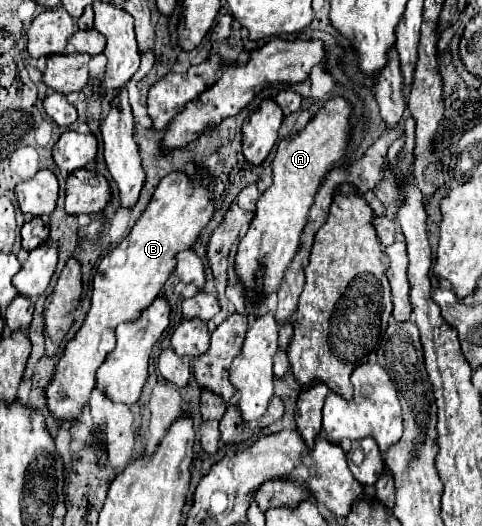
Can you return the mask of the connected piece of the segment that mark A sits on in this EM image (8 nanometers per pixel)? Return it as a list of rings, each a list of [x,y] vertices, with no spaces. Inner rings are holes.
[[[335,97],[313,115],[301,133],[279,143],[277,155],[273,159],[273,185],[259,197],[255,217],[247,235],[241,239],[235,257],[235,273],[243,287],[249,291],[247,299],[255,299],[253,275],[261,265],[265,267],[265,295],[271,295],[279,289],[283,271],[287,271],[291,259],[297,255],[299,233],[305,225],[307,211],[313,205],[313,197],[333,163],[345,155],[349,141],[349,117],[351,105],[345,99]]]

